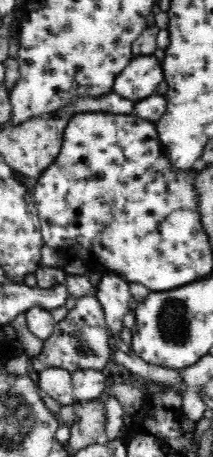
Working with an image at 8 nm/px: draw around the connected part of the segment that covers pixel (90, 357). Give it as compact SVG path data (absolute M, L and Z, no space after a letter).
M90 294L79 298L75 306L68 310L67 316L57 322L51 336L42 342L40 352L30 360L30 370L35 375L51 367L63 368L70 373L87 369L110 372L110 357L113 351L113 338L107 334L107 323L101 303Z

